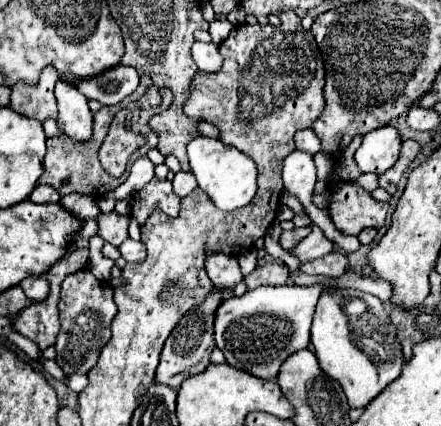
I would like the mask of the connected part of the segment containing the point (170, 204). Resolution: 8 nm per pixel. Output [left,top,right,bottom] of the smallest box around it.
[131,178,181,226]

